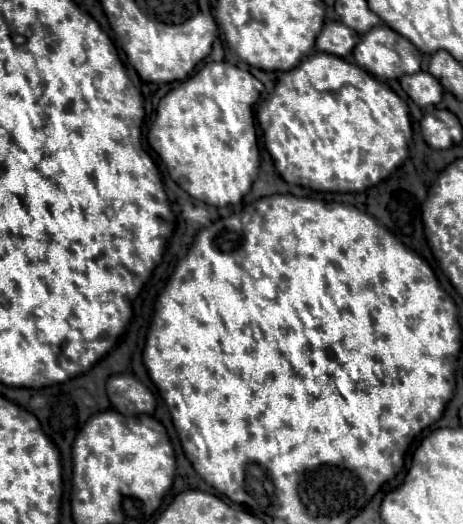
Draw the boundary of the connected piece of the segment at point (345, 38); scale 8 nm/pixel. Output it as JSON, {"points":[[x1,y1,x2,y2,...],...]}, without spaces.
{"points":[[328,21,316,39,316,49,338,57,348,57,356,41,358,37,350,27,346,27,340,21]]}

